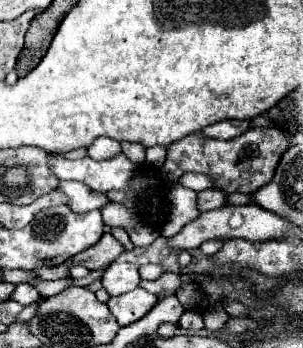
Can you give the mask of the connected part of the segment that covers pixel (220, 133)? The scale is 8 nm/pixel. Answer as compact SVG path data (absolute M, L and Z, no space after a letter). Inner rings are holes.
M222 120L216 124L210 124L200 130L202 136L206 138L216 138L216 140L230 140L250 128L250 120Z

